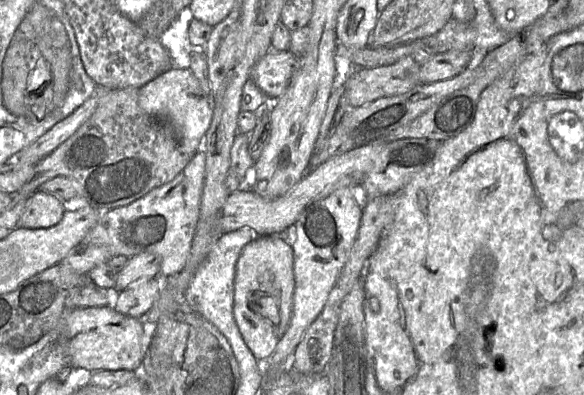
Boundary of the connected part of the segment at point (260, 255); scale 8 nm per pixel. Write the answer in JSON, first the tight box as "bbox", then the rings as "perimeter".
{"bbox":[234,236,293,362],"perimeter":[[[256,236],[241,252],[234,279],[234,318],[257,360],[268,362],[284,335],[293,310],[293,247],[281,236]]]}

